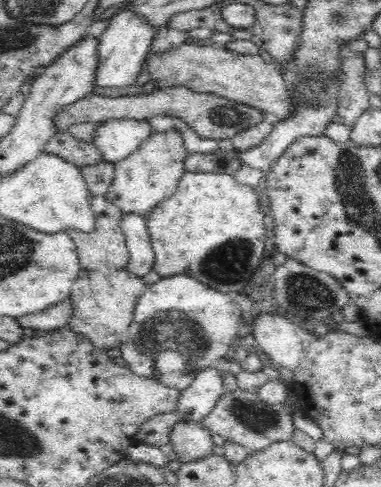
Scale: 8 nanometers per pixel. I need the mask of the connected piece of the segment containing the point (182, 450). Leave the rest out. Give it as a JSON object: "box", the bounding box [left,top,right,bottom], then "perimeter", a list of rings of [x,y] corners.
{"box":[168,421,213,463],"perimeter":[[[180,421],[170,433],[168,451],[181,463],[198,461],[213,454],[212,433],[202,423]]]}

